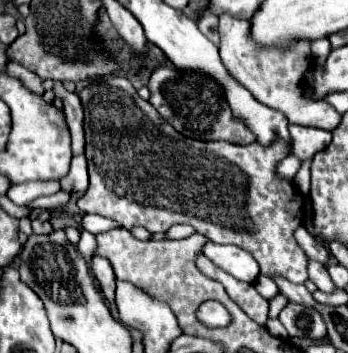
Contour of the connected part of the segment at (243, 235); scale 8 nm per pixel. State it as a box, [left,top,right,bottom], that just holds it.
[77,75,307,283]

